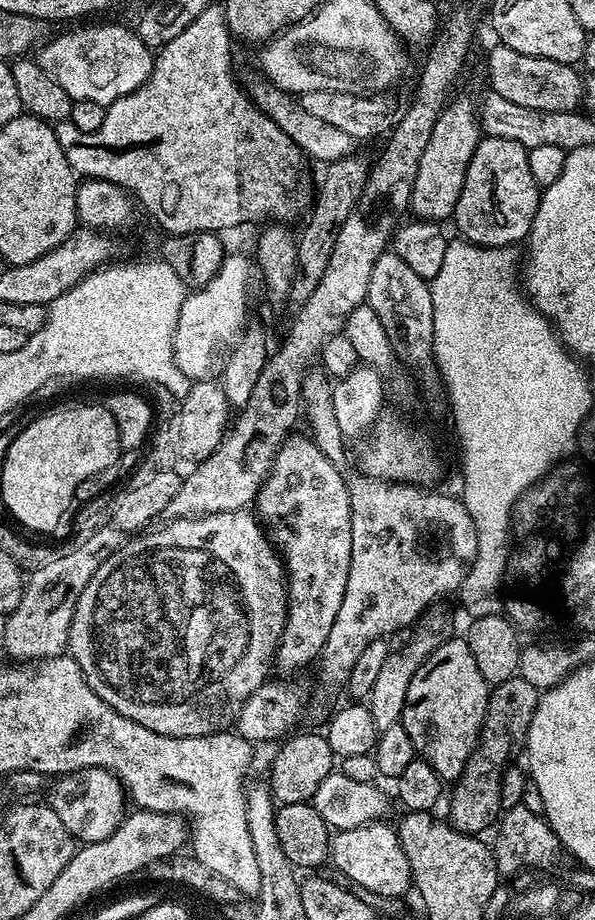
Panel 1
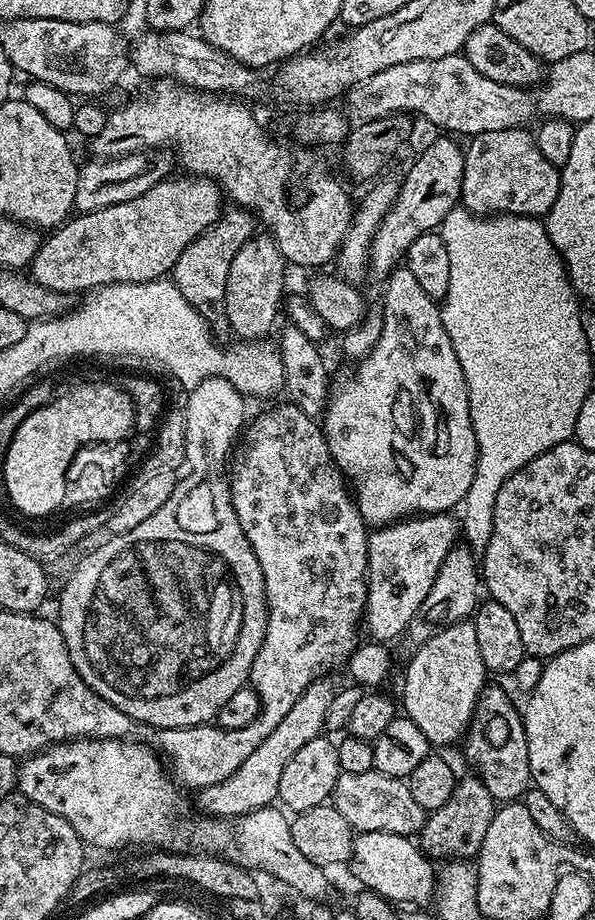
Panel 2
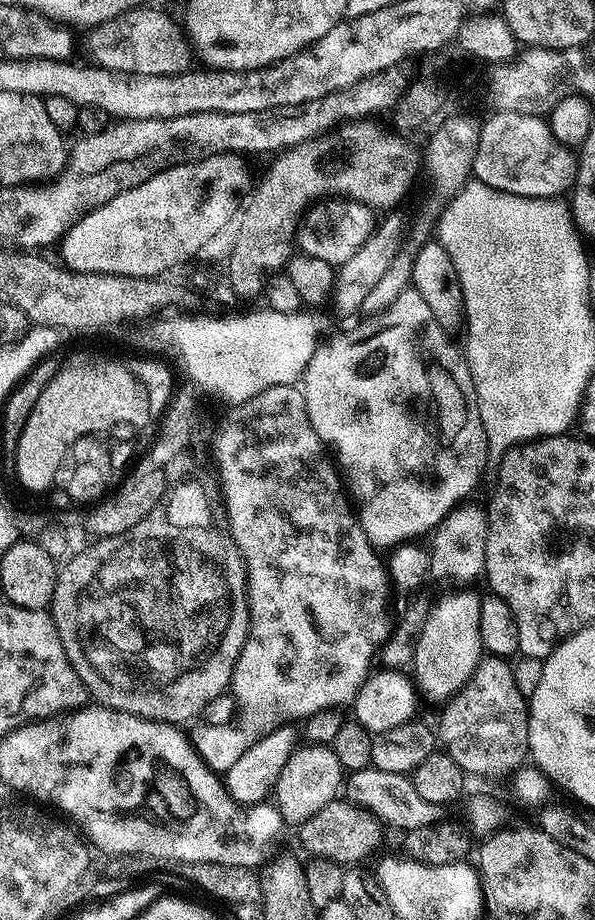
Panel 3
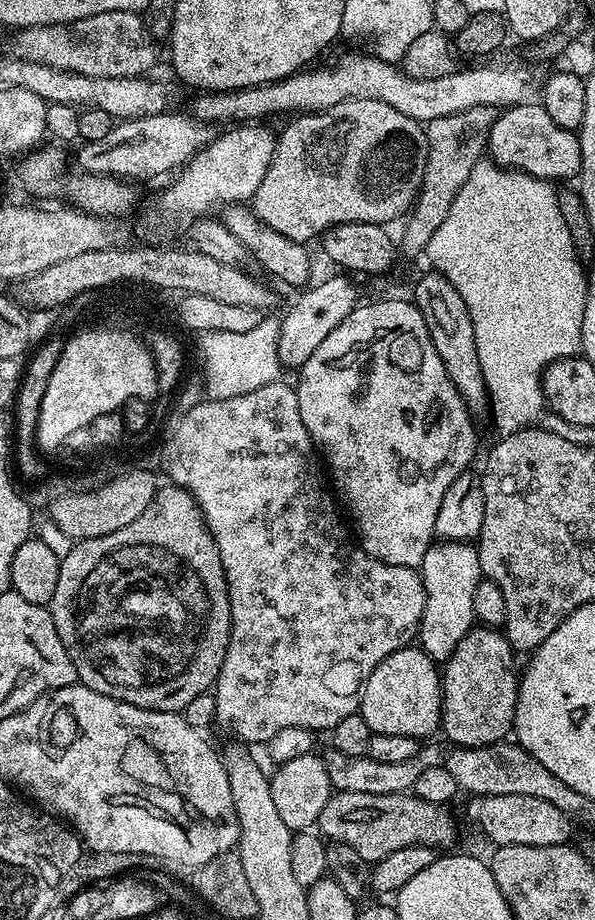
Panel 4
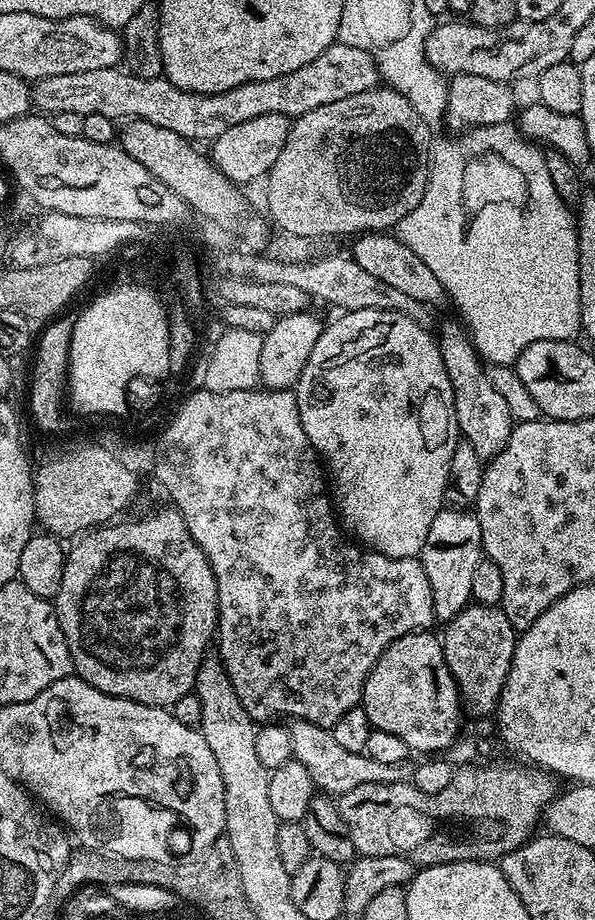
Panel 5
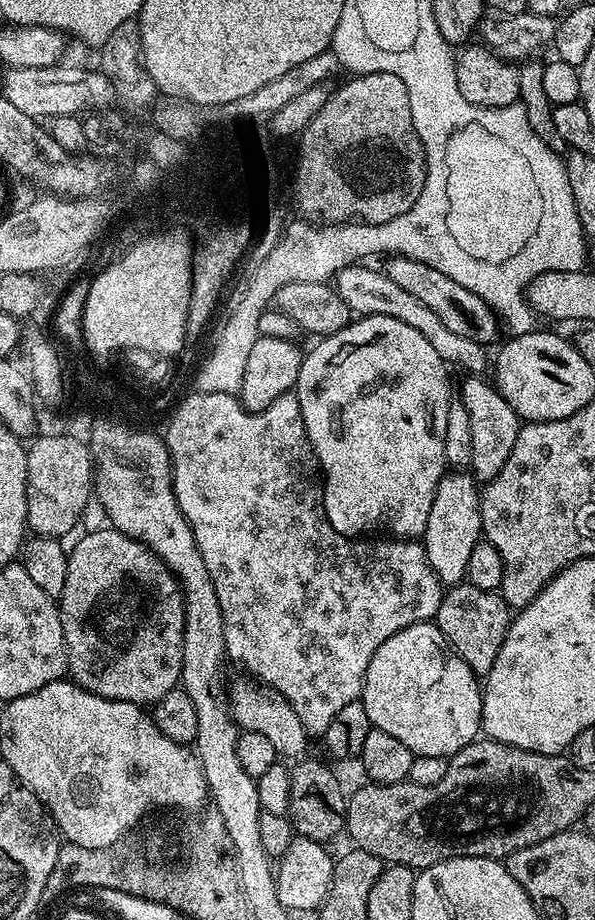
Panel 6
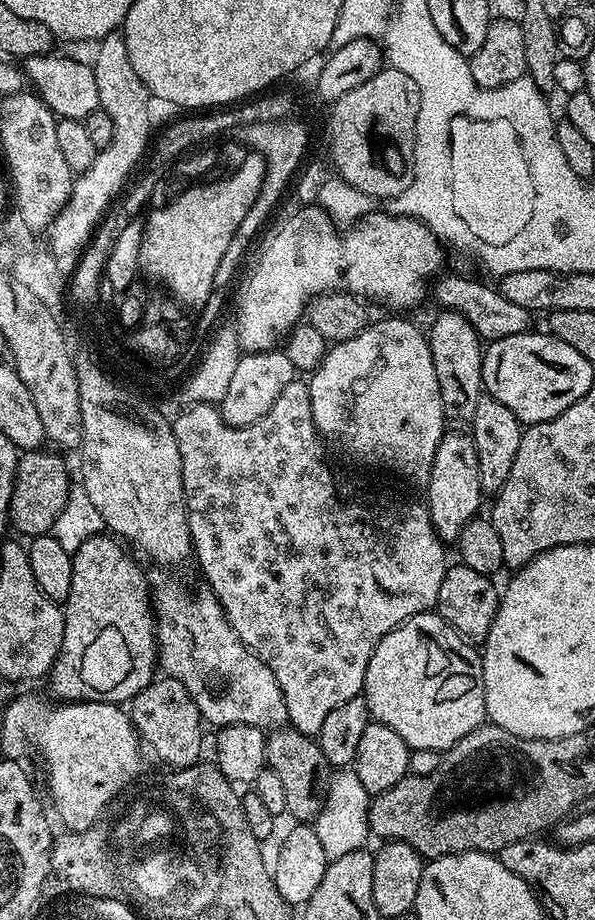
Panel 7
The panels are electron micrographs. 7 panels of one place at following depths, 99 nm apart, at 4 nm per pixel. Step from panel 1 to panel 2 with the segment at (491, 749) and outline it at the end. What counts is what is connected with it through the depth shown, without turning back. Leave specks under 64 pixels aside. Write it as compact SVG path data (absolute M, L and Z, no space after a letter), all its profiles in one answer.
M469 774L465 780L464 777L457 779L450 802L427 813L418 833L420 851L436 862L465 861L475 857L482 846L482 838L486 838L486 830L490 830L497 807L497 801L493 800L490 790L486 790L479 776Z

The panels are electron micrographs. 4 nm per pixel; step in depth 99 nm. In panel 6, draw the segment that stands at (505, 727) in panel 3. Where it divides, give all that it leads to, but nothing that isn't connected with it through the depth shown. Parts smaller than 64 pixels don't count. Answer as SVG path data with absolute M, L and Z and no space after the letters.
M467 582L453 584L447 589L438 606L434 622L448 639L448 644L470 666L477 677L483 678L494 666L494 658L498 658L498 650L502 650L502 642L508 633L510 609L499 591L480 590L478 586Z

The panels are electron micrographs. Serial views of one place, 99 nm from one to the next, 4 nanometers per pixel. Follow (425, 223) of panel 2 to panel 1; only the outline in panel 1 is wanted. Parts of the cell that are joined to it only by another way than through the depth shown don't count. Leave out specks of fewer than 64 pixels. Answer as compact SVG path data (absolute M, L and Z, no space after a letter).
M466 97L451 99L440 111L438 122L434 122L434 130L430 133L430 143L422 150L422 158L418 162L418 174L414 178L414 190L410 212L413 217L433 222L444 222L456 210L456 203L462 194L462 186L466 178L466 170L470 166L470 158L474 158L474 150L482 139L482 125L477 105L471 104Z

